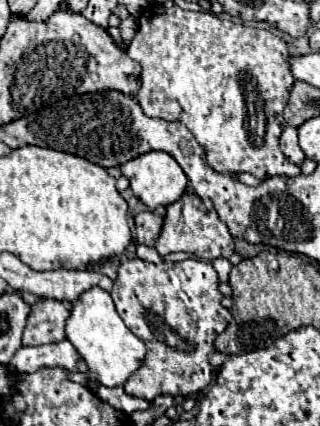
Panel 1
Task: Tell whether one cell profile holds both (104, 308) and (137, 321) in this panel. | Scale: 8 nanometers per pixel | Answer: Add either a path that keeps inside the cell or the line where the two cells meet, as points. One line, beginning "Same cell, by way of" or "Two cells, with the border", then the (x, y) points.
Two cells, with the border (110, 292), (117, 312), (128, 326), (128, 329), (146, 344), (146, 356), (142, 366), (123, 386)

